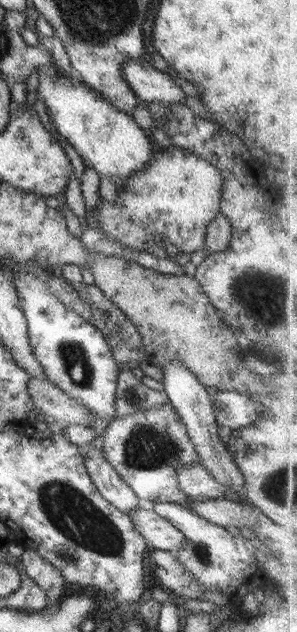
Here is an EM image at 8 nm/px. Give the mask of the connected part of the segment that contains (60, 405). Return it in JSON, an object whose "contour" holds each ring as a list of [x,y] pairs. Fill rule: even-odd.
{"contour":[[[31,377],[28,390],[35,410],[44,415],[51,415],[52,419],[64,426],[72,424],[88,426],[96,420],[96,414],[80,406],[78,401],[66,395],[48,379]]]}

